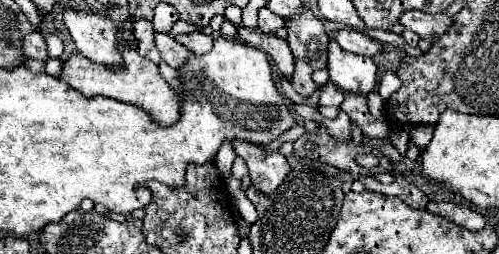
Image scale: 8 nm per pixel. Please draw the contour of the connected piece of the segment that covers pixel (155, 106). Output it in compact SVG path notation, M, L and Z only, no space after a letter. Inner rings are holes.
M127 22L123 32L117 32L119 38L119 50L123 52L123 60L125 60L125 68L109 68L109 66L99 66L89 62L87 58L83 58L81 54L73 54L69 56L69 60L63 66L63 74L61 80L71 84L73 88L77 88L81 94L85 96L105 96L105 98L113 98L113 100L121 100L133 106L139 106L141 110L149 112L151 120L161 124L161 126L169 126L175 124L179 120L181 114L181 102L179 96L173 92L173 88L161 78L159 68L137 54L137 44L133 38L133 26L131 22Z

